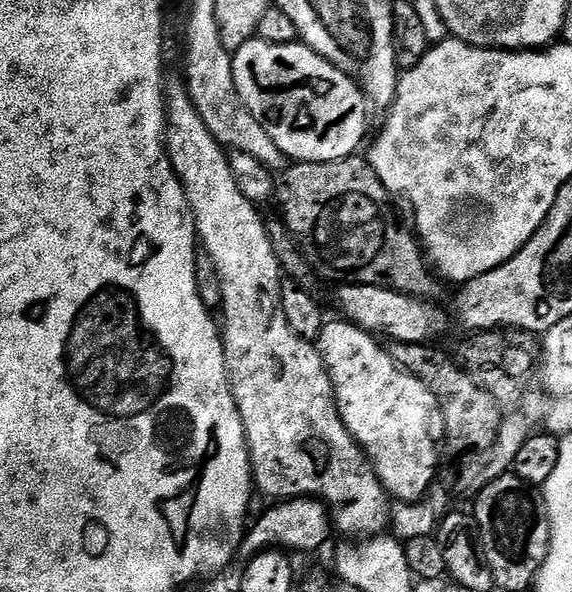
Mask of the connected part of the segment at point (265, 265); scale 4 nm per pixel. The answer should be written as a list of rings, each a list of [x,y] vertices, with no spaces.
[[[168,82],[165,87],[167,96],[167,137],[165,146],[167,156],[171,158],[171,164],[175,170],[175,176],[181,181],[181,185],[187,194],[187,200],[191,206],[191,212],[195,214],[195,229],[198,242],[202,250],[217,265],[217,277],[221,277],[221,293],[223,294],[223,305],[221,308],[221,334],[223,336],[223,352],[227,362],[227,376],[231,382],[231,392],[235,398],[237,409],[241,413],[241,421],[245,429],[247,438],[247,450],[251,452],[251,478],[254,486],[263,495],[268,495],[271,501],[286,501],[288,499],[301,499],[310,497],[321,499],[327,505],[327,510],[331,517],[334,530],[340,531],[343,537],[374,537],[384,534],[388,530],[391,521],[392,504],[383,482],[377,477],[371,460],[367,458],[362,447],[355,438],[349,433],[349,429],[343,423],[343,418],[339,416],[339,406],[335,404],[335,390],[331,384],[331,378],[327,372],[327,367],[323,364],[322,357],[319,356],[319,348],[314,342],[303,340],[293,329],[289,329],[289,321],[285,321],[285,309],[283,308],[283,285],[285,282],[285,272],[279,266],[279,259],[275,255],[273,245],[267,236],[267,225],[264,216],[259,216],[260,208],[237,189],[237,181],[233,181],[231,172],[231,160],[225,148],[216,141],[209,131],[205,121],[201,119],[201,113],[197,111],[197,105],[191,100],[191,95],[187,92],[186,82]]]

